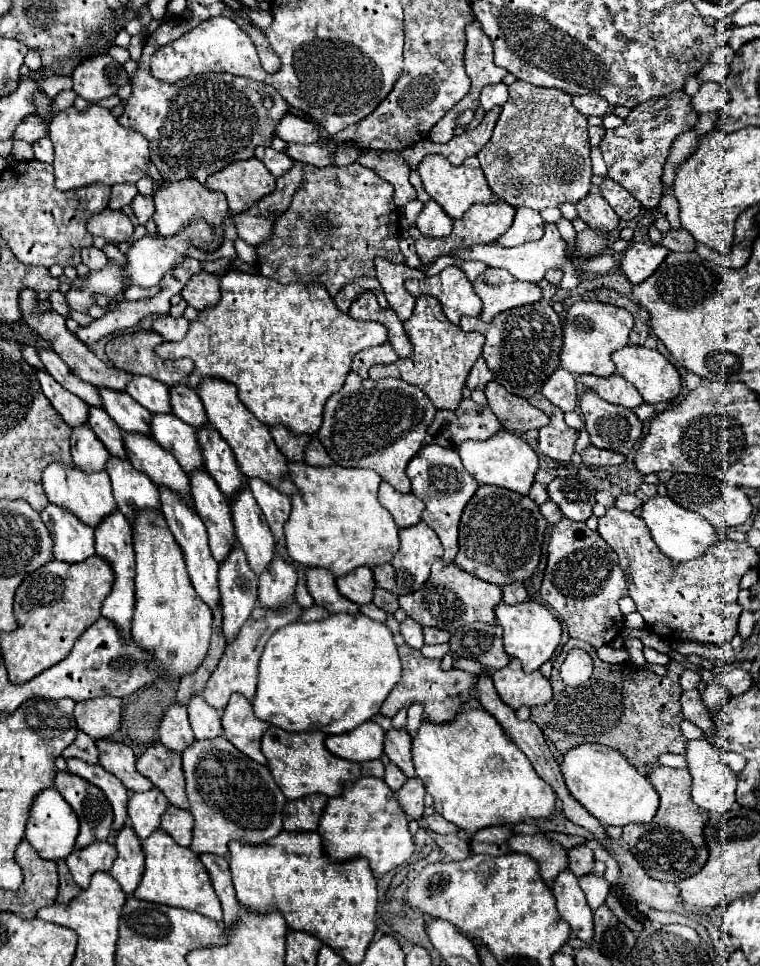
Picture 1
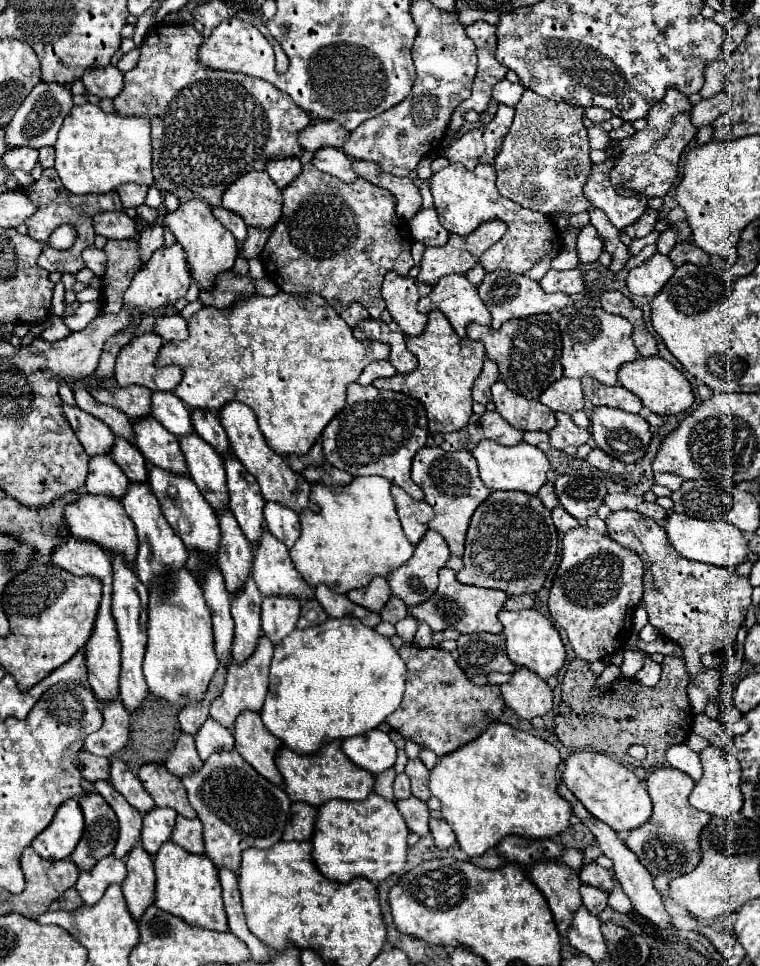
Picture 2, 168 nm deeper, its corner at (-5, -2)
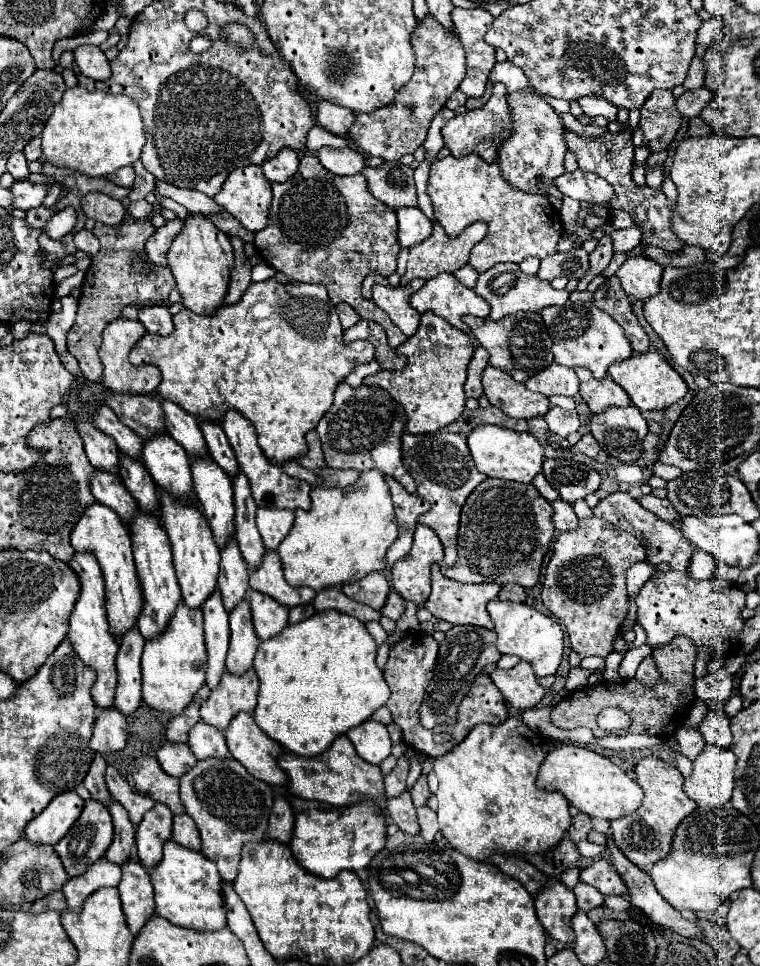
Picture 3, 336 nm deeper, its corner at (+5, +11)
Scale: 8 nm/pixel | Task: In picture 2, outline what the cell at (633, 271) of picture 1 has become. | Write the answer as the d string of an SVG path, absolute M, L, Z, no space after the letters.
M654 254L648 262L630 270L630 274L626 278L626 286L636 296L654 298L664 288L664 282L668 282L672 278L674 270L676 268L668 256Z

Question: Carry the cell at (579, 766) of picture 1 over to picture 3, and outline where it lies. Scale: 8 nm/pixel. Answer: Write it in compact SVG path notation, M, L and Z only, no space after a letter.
M562 743L546 755L536 783L540 789L562 791L570 805L578 807L582 813L596 819L612 821L624 817L638 809L642 803L640 785L634 779L630 779L618 765L614 765L604 755L598 755L586 747L578 747L572 743Z

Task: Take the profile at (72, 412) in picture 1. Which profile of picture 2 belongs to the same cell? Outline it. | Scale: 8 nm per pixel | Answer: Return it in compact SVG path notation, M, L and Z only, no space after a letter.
M64 404L64 414L66 414L68 422L72 424L72 430L76 432L84 450L90 456L110 454L116 436L108 430L108 426L104 426L104 422L100 422L98 418L92 418L88 414L82 414L80 408L68 406L68 404Z

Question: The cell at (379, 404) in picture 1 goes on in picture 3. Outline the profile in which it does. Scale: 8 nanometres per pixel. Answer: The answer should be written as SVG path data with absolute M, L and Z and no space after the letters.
M338 383L334 393L332 407L320 419L316 431L322 441L322 451L328 467L334 469L380 469L386 475L392 475L408 493L416 493L416 483L402 465L400 437L406 427L406 413L386 389L372 385L360 385L358 389Z

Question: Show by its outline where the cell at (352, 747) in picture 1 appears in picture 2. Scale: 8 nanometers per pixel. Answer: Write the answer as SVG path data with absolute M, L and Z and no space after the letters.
M378 728L362 736L346 738L342 750L356 762L356 766L370 770L372 774L380 774L396 764L396 746L390 736Z

